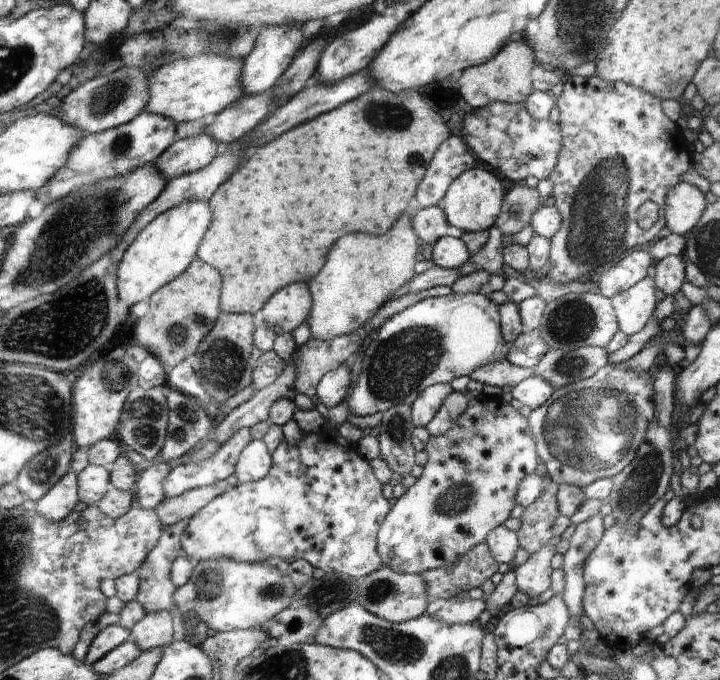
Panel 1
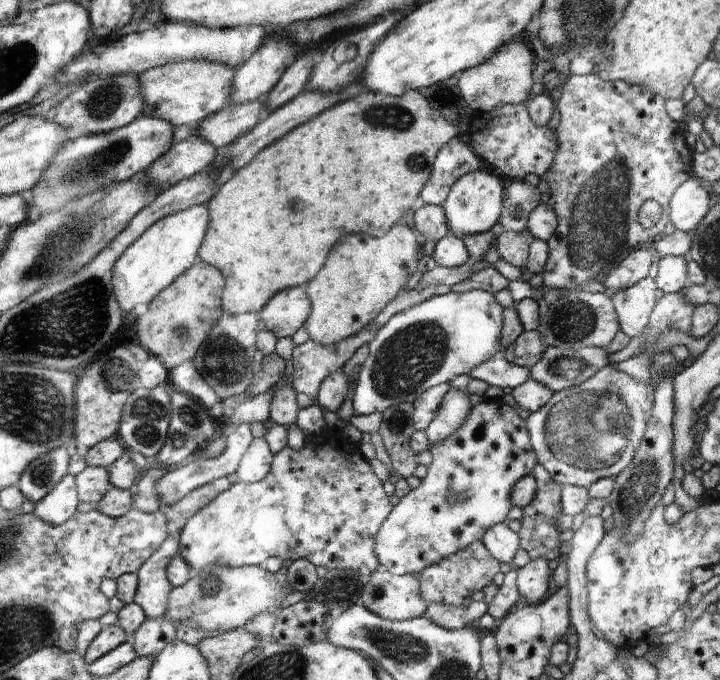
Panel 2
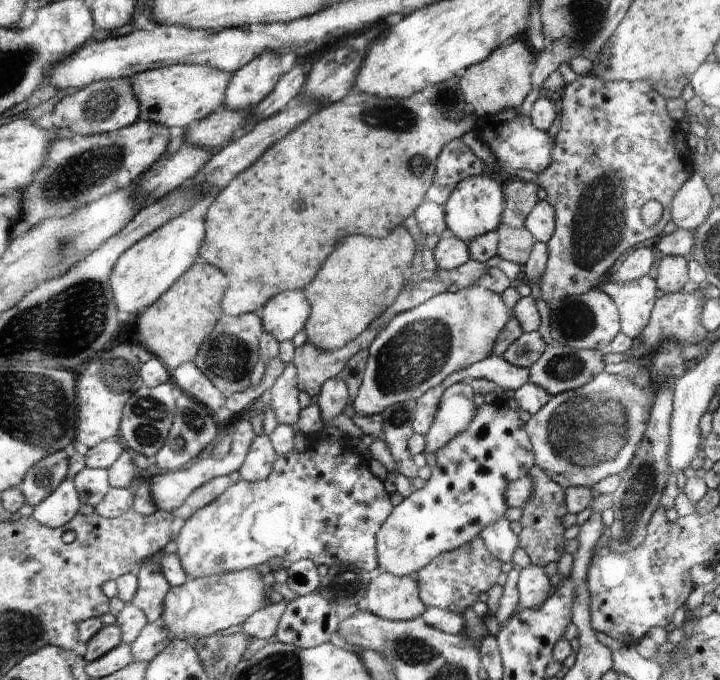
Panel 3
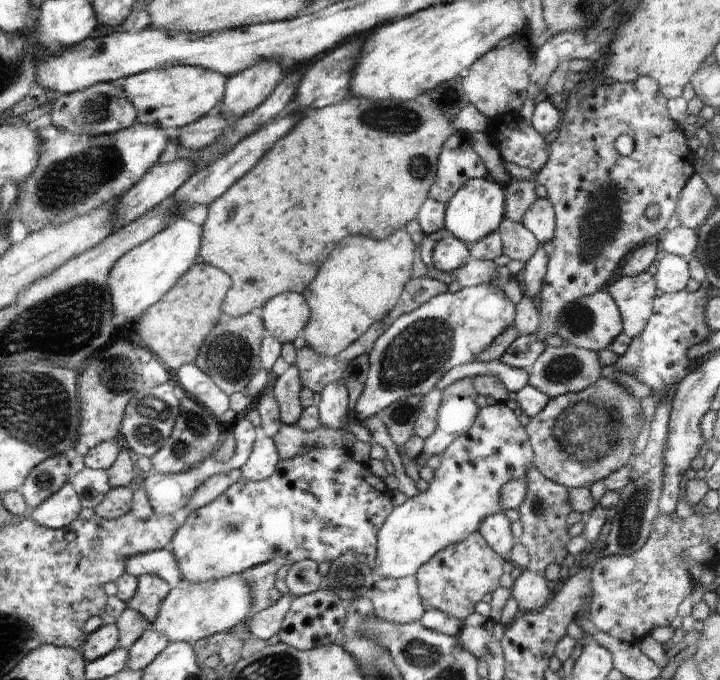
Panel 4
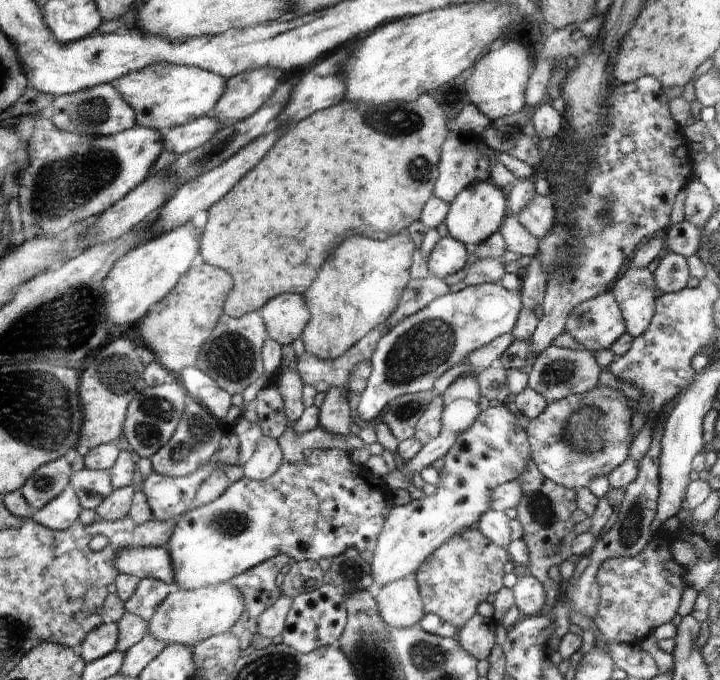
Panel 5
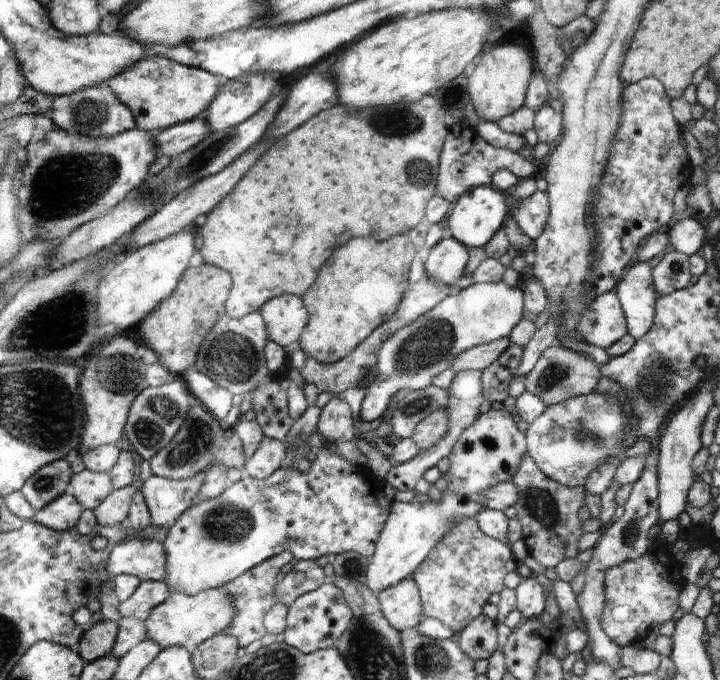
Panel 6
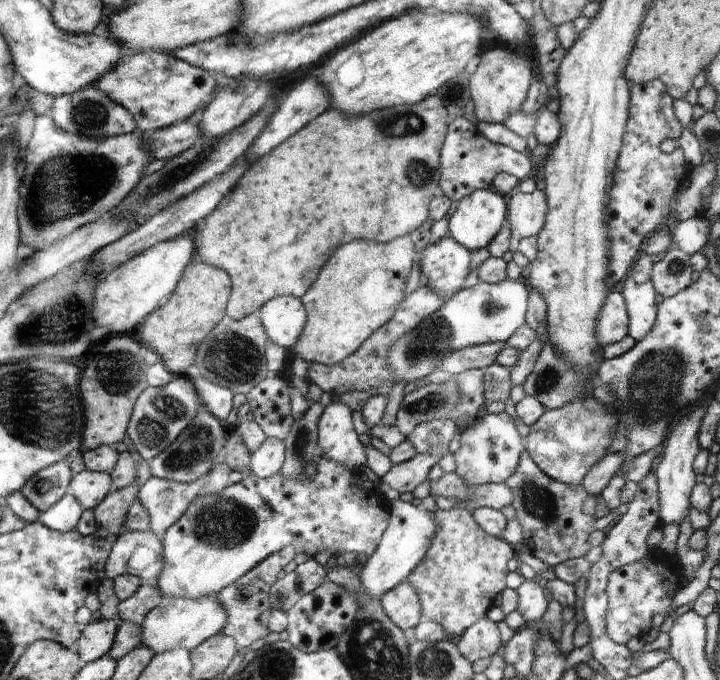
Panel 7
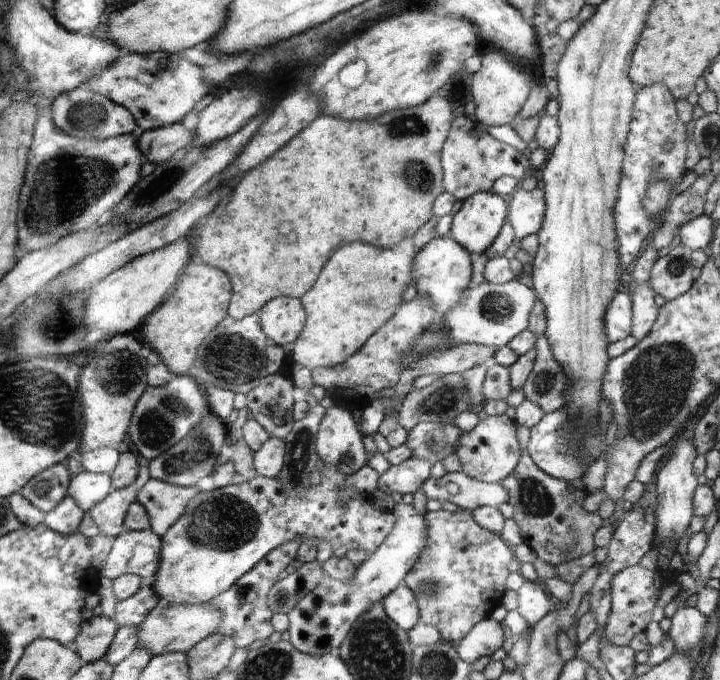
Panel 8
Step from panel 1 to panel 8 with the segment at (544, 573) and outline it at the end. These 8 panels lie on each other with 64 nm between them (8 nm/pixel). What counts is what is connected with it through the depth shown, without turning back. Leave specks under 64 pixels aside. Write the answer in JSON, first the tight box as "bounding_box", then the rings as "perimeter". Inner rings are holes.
{"bounding_box":[517,581,553,628],"perimeter":[[[526,581],[517,590],[518,612],[530,628],[542,620],[553,608],[546,588],[539,582]]]}

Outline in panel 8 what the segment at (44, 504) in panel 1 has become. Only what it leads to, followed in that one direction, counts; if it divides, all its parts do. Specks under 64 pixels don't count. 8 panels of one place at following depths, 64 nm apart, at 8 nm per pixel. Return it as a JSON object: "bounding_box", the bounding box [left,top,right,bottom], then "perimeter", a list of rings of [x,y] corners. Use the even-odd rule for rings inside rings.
{"bounding_box":[45,495,85,536],"perimeter":[[[68,495],[56,510],[47,513],[45,523],[64,536],[76,536],[80,533],[80,524],[85,513],[80,504]]]}

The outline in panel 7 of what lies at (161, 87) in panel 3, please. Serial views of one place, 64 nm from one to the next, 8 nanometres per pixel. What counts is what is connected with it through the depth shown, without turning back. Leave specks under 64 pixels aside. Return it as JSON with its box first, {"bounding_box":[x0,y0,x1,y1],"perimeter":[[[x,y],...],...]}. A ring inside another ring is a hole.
{"bounding_box":[96,51,216,132],"perimeter":[[[140,51],[138,54],[124,55],[121,63],[96,85],[133,113],[137,129],[151,132],[188,121],[190,114],[194,114],[200,104],[214,92],[216,80],[207,70],[200,70],[187,61],[178,60],[174,54]]]}

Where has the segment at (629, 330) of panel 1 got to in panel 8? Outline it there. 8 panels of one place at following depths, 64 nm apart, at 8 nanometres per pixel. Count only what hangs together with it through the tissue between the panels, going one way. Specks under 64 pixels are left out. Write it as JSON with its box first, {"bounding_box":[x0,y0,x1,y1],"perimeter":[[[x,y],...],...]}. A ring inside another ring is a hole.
{"bounding_box":[629,244,658,342],"perimeter":[[[652,244],[638,258],[632,275],[629,276],[629,294],[632,300],[631,335],[640,342],[653,328],[658,308],[654,304],[654,290],[650,286],[650,274],[658,252]]]}

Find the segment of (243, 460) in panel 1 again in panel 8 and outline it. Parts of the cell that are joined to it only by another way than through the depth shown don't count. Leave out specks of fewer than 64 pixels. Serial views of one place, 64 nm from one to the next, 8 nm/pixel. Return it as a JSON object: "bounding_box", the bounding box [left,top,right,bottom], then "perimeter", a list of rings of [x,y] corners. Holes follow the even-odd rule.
{"bounding_box":[254,437,285,478],"perimeter":[[[270,437],[254,454],[254,466],[258,475],[277,478],[285,467],[285,440]]]}

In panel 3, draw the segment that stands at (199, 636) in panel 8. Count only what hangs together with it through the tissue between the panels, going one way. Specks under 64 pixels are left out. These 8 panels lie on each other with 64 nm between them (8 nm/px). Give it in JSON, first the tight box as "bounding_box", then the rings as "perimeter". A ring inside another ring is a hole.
{"bounding_box":[162,569,266,639],"perimeter":[[[256,569],[222,572],[214,576],[189,578],[184,584],[172,587],[165,599],[162,624],[175,635],[185,639],[188,634],[208,637],[220,630],[240,626],[266,604],[266,586]]]}

